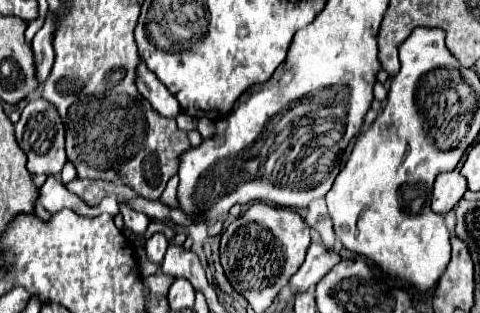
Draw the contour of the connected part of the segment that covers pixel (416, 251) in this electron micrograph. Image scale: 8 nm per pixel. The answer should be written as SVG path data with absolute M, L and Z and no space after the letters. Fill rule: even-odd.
M424 26L414 28L412 34L400 44L400 64L402 68L392 78L382 114L374 120L368 132L358 136L344 170L340 170L330 192L326 194L326 204L334 222L334 232L346 250L364 256L364 260L376 264L392 280L408 284L422 294L438 282L450 262L450 232L444 224L444 216L432 212L430 208L432 184L436 174L456 168L464 154L464 150L440 150L430 136L432 126L428 124L428 118L432 118L430 112L436 112L434 118L438 116L440 106L444 104L442 92L450 78L454 78L452 74L460 74L462 66L444 46L444 30ZM422 90L426 90L426 116L418 106L418 94Z

